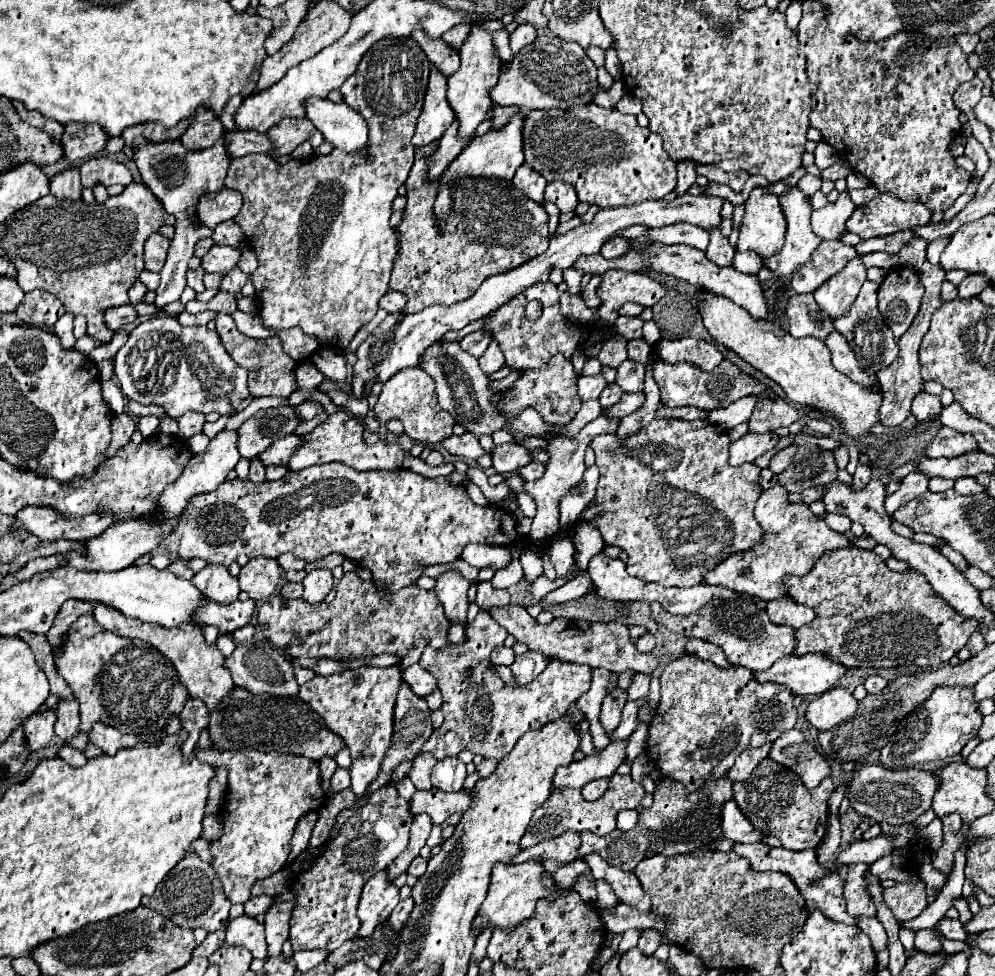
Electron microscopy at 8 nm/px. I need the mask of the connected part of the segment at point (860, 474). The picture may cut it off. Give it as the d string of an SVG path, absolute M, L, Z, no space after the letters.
M858 463L856 473L854 473L852 489L854 489L854 491L860 491L860 489L864 489L864 487L868 485L868 481L870 481L870 477L868 477L868 467L866 467L866 465L862 465L862 463Z

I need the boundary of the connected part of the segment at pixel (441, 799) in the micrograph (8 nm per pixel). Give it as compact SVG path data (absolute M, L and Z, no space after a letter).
M418 789L412 799L408 801L408 811L412 815L426 813L430 815L434 825L444 823L454 813L464 813L472 803L472 793L466 793L464 789L458 793L444 793L440 789Z

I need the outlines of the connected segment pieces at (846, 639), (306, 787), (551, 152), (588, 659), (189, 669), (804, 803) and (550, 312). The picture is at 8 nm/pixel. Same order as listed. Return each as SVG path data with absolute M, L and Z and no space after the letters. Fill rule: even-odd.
M846 547L836 551L826 551L810 573L798 577L798 575L786 575L784 585L788 591L788 597L794 603L806 605L814 609L816 617L808 625L800 627L796 631L796 645L792 649L794 655L808 655L808 653L820 653L844 667L900 667L900 665L916 665L916 667L940 667L948 663L968 641L968 637L978 629L976 619L962 617L956 609L952 609L944 599L940 599L928 579L912 569L906 569L902 573L890 571L886 563L868 549L858 547Z
M198 751L204 763L228 769L230 801L222 809L224 835L212 843L212 867L220 873L224 893L232 903L246 903L258 879L280 871L292 851L290 839L298 821L326 803L318 761L298 755L262 751Z
M594 103L576 109L530 111L524 125L524 155L526 165L534 167L546 181L566 181L578 193L580 201L598 207L618 207L648 199L664 199L676 187L676 165L662 147L662 137L636 123L636 115L624 115L614 107L602 109Z
M506 605L506 607L488 607L484 609L490 613L510 635L514 635L520 643L528 645L530 651L538 651L548 657L556 657L560 661L590 665L590 667L602 667L612 673L622 671L636 671L644 675L652 675L660 665L662 659L658 655L640 655L634 647L634 643L628 639L628 631L622 629L620 623L602 623L602 621L572 621L558 617L548 625L540 625L534 617L528 615L524 607L518 605Z
M102 603L94 605L92 615L96 617L96 621L106 631L112 631L112 633L116 633L120 637L128 637L128 639L142 639L146 643L152 643L158 651L164 651L164 655L168 655L168 659L172 659L180 679L184 679L184 685L188 687L190 697L202 699L208 709L216 707L216 703L220 703L220 699L224 699L224 695L232 693L234 681L230 677L230 671L222 663L224 661L222 653L220 653L220 649L216 645L206 643L206 639L202 635L202 629L198 625L182 623L180 627L166 629L166 627L160 627L156 623L144 623L140 619L120 615L120 611L116 611L116 609L108 607L108 605L102 605Z
M764 759L746 781L734 783L734 801L748 815L752 825L782 841L784 849L804 851L820 845L828 825L828 797L834 791L832 779L824 779L820 787L808 789L794 771L784 769L772 759Z
M536 283L528 291L520 293L506 305L502 305L498 311L488 315L490 319L486 321L484 329L492 331L492 339L500 343L502 353L506 357L506 365L514 371L526 371L526 369L536 369L544 365L552 355L562 353L566 359L572 359L574 351L584 345L584 335L582 331L590 331L590 327L584 327L580 323L572 323L560 313L560 303L558 303L558 289L554 283ZM530 301L540 301L542 303L542 315L536 321L526 319L526 305Z

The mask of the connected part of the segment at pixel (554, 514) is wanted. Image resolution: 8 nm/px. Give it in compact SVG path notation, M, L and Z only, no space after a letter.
M598 417L594 421L590 421L576 437L554 437L548 441L548 445L544 447L544 453L548 455L548 463L546 463L546 473L538 483L526 483L526 491L534 497L536 505L538 505L538 513L532 521L532 531L530 531L530 539L534 545L540 545L544 541L548 541L550 537L554 537L560 531L560 515L558 515L558 503L560 497L564 497L574 485L578 485L578 481L582 479L586 467L584 467L584 451L586 445L590 443L590 439L594 435L602 435L606 433L614 433L618 429L618 421L614 419L606 419L606 417Z

